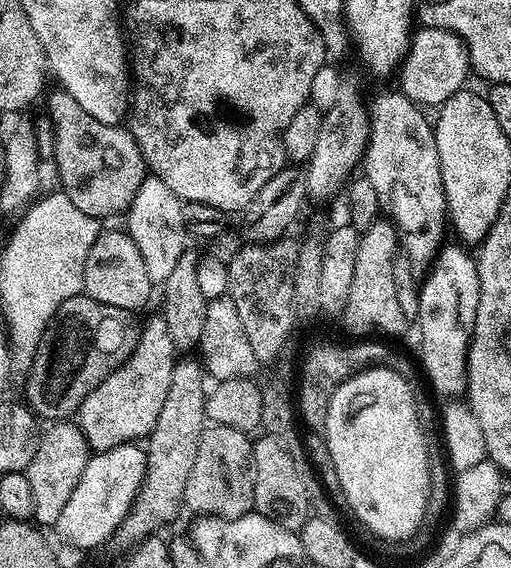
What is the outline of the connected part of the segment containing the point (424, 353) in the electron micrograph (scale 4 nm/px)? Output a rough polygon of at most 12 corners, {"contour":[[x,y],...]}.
{"contour":[[441,246],[414,323],[433,389],[463,396],[480,292],[475,258]]}

